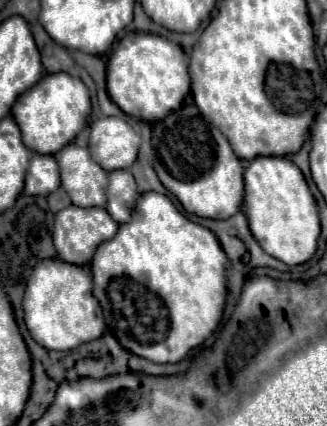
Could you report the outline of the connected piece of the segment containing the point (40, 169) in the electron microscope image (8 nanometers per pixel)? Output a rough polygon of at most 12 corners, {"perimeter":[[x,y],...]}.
{"perimeter":[[32,155],[26,195],[48,195],[60,187],[52,155]]}

